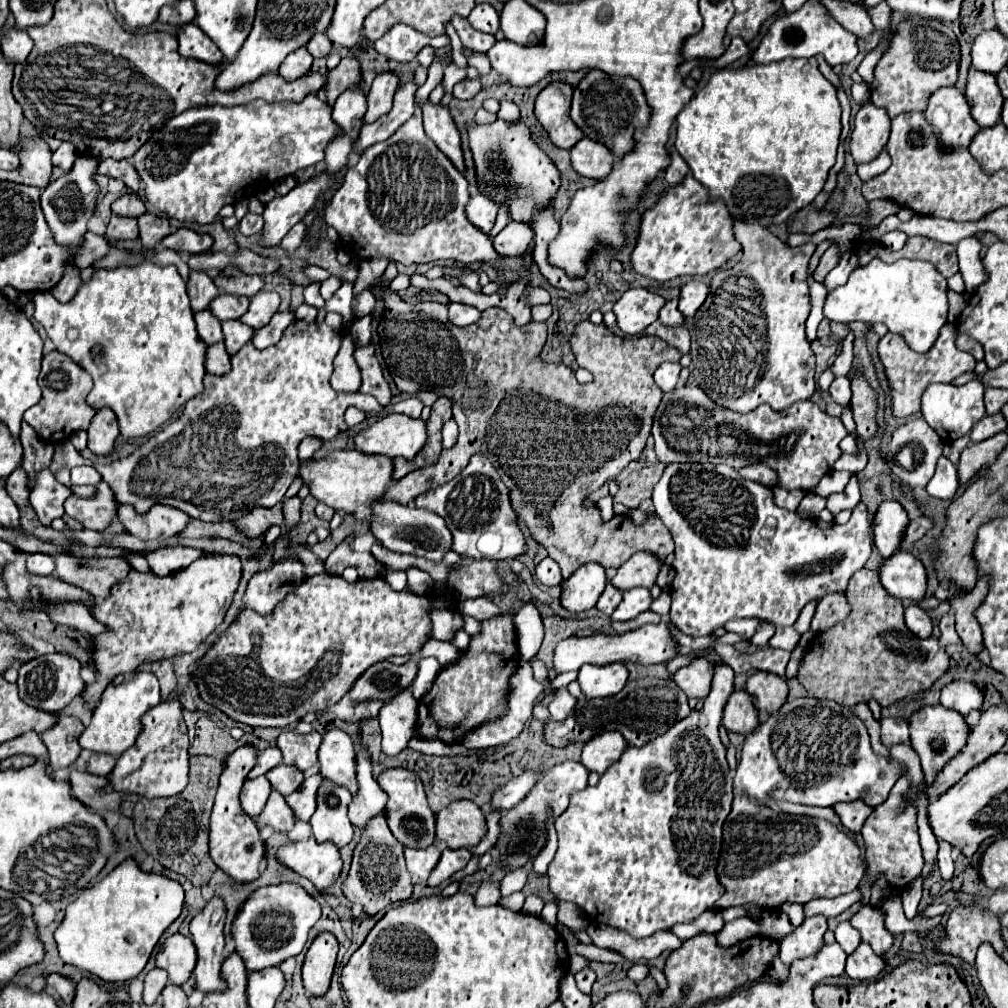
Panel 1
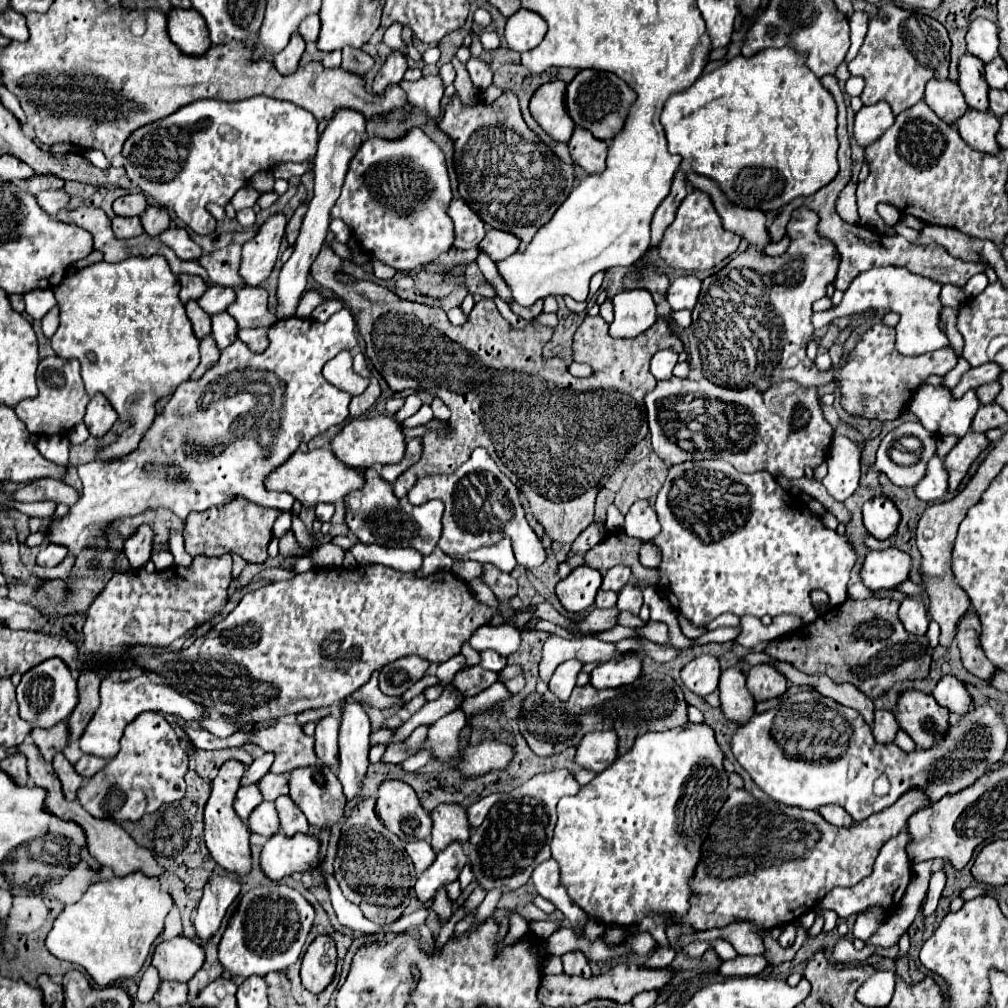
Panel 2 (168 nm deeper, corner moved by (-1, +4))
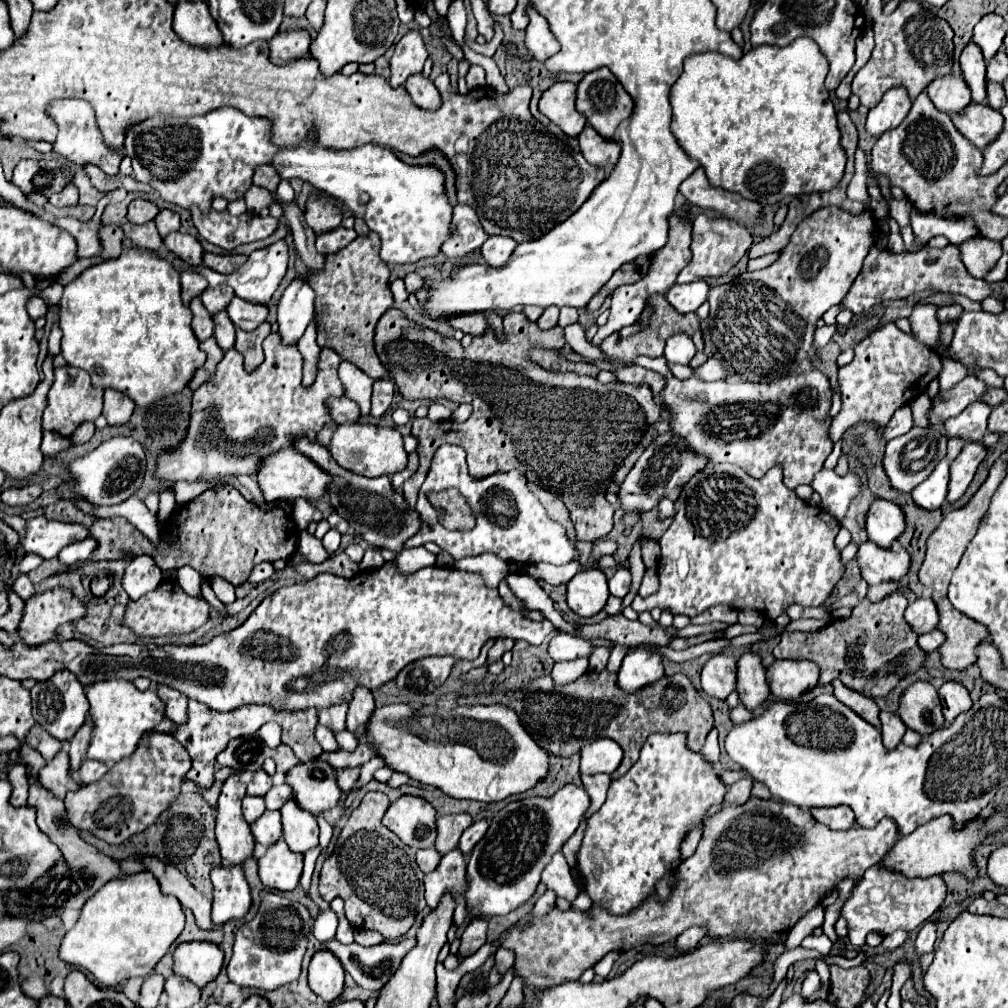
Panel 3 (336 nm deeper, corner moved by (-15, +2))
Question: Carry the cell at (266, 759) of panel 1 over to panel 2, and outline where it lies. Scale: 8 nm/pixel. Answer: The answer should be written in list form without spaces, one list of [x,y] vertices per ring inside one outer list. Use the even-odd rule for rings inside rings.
[[[264,754],[262,758],[254,760],[254,762],[246,768],[246,772],[244,772],[244,776],[242,776],[242,782],[240,782],[240,784],[242,784],[242,786],[256,784],[264,774],[268,774],[268,770],[270,770],[272,762],[274,762],[274,754]]]

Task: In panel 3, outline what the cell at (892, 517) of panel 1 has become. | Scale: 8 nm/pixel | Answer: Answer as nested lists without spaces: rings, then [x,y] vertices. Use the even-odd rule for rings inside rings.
[[[876,500],[870,506],[866,516],[866,532],[874,544],[890,548],[892,542],[898,540],[904,530],[906,530],[906,516],[898,504],[888,500]]]

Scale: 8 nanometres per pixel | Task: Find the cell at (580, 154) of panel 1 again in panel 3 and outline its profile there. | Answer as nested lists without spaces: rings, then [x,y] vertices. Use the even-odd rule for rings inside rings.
[[[586,126],[582,130],[582,134],[578,136],[580,140],[580,150],[584,154],[584,158],[594,164],[594,166],[602,166],[606,170],[612,170],[616,160],[620,158],[620,142],[618,140],[606,140],[602,138],[594,128]]]

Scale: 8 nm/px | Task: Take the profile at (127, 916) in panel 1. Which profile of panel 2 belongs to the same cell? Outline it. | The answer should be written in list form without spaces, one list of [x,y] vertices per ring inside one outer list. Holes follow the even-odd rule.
[[[140,870],[124,878],[98,880],[76,904],[62,910],[46,936],[46,948],[58,960],[80,964],[98,986],[108,986],[118,978],[140,972],[172,906],[172,898],[162,892],[160,880],[148,878]]]

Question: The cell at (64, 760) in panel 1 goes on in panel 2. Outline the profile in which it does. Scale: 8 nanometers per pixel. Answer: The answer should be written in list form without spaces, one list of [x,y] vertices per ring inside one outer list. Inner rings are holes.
[[[58,722],[56,726],[44,730],[44,728],[32,728],[30,738],[34,746],[40,750],[46,762],[52,762],[54,754],[62,752],[64,746],[68,744],[68,728],[66,722]]]

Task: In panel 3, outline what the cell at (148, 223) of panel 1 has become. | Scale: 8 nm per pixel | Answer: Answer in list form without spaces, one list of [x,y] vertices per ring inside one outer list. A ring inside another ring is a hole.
[[[162,210],[158,216],[156,216],[156,226],[158,226],[158,232],[162,238],[166,238],[170,232],[178,230],[180,228],[180,216],[172,210]]]

